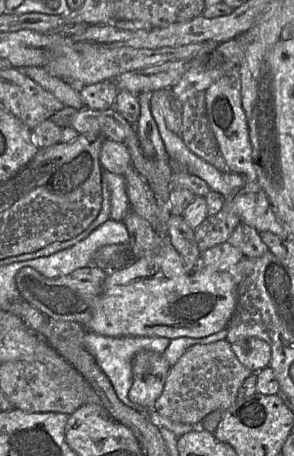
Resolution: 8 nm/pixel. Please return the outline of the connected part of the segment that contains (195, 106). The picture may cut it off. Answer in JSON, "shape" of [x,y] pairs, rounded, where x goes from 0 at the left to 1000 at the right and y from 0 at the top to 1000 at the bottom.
{"shape":[[[670,202],[622,226],[619,279],[609,294],[663,340],[755,377],[786,377],[707,263],[697,202]]]}

